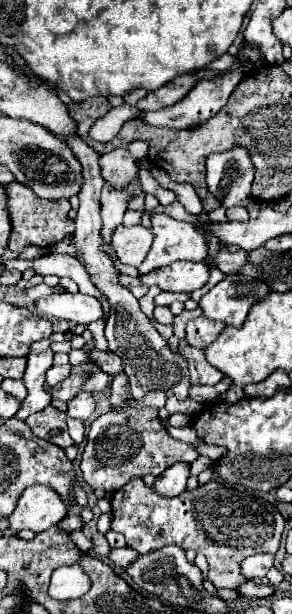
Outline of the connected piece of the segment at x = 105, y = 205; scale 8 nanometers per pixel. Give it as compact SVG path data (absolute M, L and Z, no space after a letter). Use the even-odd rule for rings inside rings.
M104 184L102 188L102 198L100 198L100 216L102 216L102 230L100 230L100 236L102 236L102 242L104 242L104 252L108 258L112 258L114 266L118 268L118 272L122 274L128 274L128 276L140 276L140 272L134 268L134 266L126 266L120 262L114 246L112 246L112 234L114 234L114 228L118 224L122 224L122 216L126 212L126 206L128 206L128 200L126 196L122 196L122 192L114 192L110 188L110 184Z

